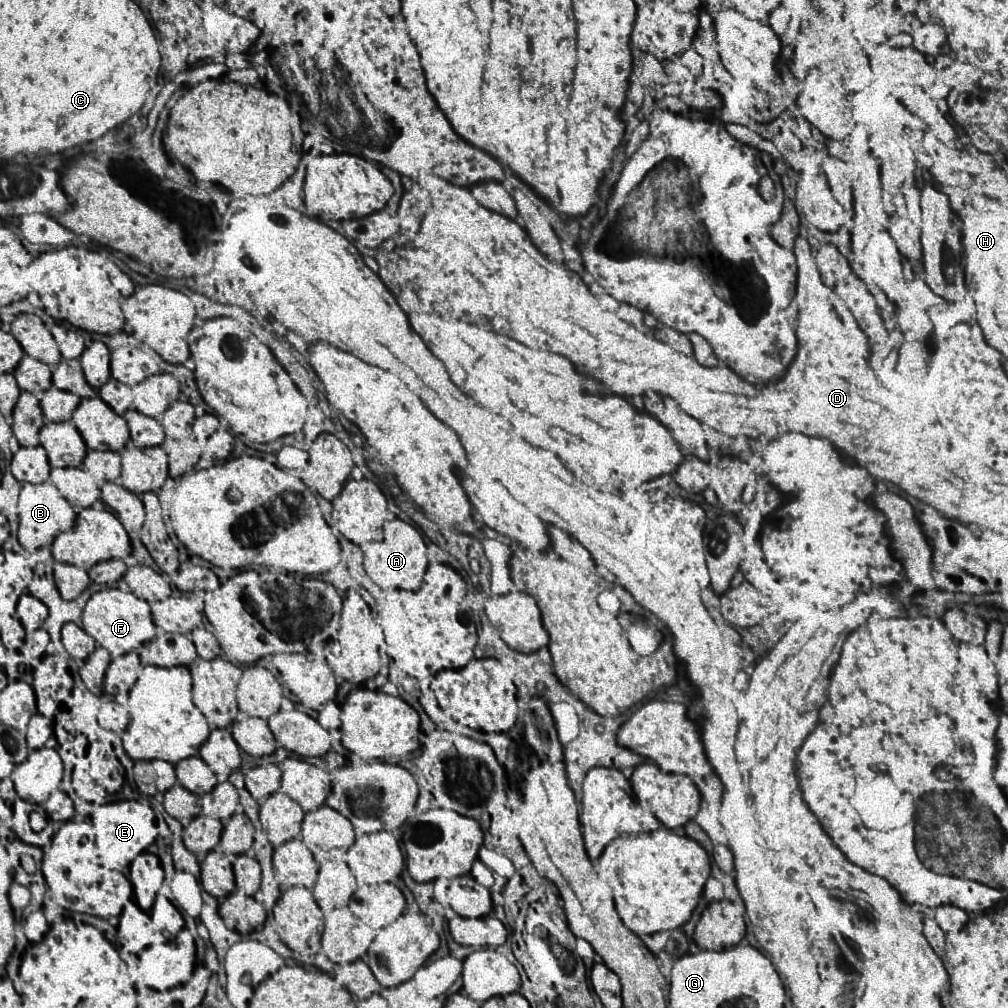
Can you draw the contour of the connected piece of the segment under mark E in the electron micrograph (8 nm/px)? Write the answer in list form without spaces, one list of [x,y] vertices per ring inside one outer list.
[[[124,800],[100,806],[91,820],[84,820],[94,836],[94,858],[100,866],[106,866],[110,870],[128,866],[140,852],[148,850],[150,844],[154,844],[158,836],[156,828],[156,816],[150,804],[138,802],[138,800]]]

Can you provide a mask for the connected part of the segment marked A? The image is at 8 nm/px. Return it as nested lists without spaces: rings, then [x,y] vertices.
[[[388,520],[384,524],[384,540],[368,544],[364,552],[364,568],[366,574],[372,582],[376,582],[382,590],[386,588],[402,588],[402,590],[412,590],[420,588],[424,580],[424,572],[428,568],[428,558],[426,558],[426,544],[422,534],[408,522],[404,520]]]

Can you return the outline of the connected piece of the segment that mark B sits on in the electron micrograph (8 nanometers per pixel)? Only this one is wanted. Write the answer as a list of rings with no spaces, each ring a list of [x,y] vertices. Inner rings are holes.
[[[24,482],[20,498],[18,498],[18,514],[20,514],[18,540],[30,552],[34,552],[42,546],[50,546],[52,540],[60,532],[72,530],[72,526],[76,522],[74,508],[68,504],[68,500],[64,500],[64,496],[60,496],[58,488],[52,482],[42,482],[42,484]]]

